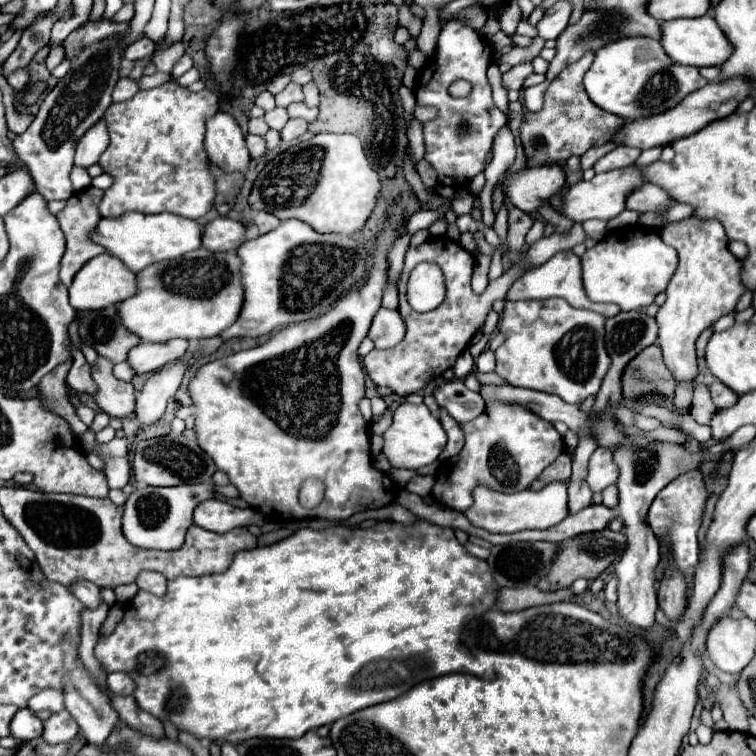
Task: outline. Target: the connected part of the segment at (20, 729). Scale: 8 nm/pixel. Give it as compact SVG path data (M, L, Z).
M18 709L12 719L12 737L20 741L30 741L42 735L42 721L30 709Z

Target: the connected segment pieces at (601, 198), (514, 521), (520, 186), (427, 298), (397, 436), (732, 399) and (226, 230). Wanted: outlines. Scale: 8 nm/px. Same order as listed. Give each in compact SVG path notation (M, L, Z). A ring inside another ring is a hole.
M630 165L624 169L616 169L610 173L600 173L592 181L580 181L572 185L564 199L562 199L562 215L572 219L574 223L584 223L588 219L614 219L626 209L626 199L632 191L638 191L642 185L646 185L648 179L644 177L644 169L638 165Z
M550 483L542 491L520 491L520 493L498 493L488 487L474 489L474 503L464 515L474 527L482 527L490 533L516 533L524 529L548 529L554 527L564 519L564 505L566 505L566 489L568 483Z
M542 165L510 175L504 185L504 193L518 209L534 213L538 207L548 203L552 195L560 193L564 185L566 173L560 165Z
M420 263L408 281L408 303L416 311L436 309L444 301L444 275L434 263Z
M402 403L398 405L396 413L394 413L394 423L392 427L384 433L384 449L382 453L388 457L392 467L398 469L420 469L424 465L430 465L438 459L438 455L442 453L444 445L446 445L448 437L446 431L440 423L440 419L436 419L426 405L410 405L410 403Z
M714 381L712 387L710 387L710 391L712 391L712 399L714 399L714 403L716 403L718 409L728 409L728 407L736 405L736 401L738 401L736 393L732 393L732 391L730 391L724 383L720 383L720 381Z
M216 217L204 227L202 245L210 251L236 251L246 241L246 227L228 217Z

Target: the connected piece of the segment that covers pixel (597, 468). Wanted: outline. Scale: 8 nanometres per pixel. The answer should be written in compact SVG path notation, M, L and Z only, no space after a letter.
M598 449L590 457L588 465L588 483L594 493L606 489L608 485L614 485L618 479L618 467L612 461L612 455L608 455L606 449Z

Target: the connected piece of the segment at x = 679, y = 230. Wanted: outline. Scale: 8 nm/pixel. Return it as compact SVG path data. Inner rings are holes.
M682 219L668 223L660 231L660 237L664 243L678 251L680 263L666 289L666 303L656 315L656 323L660 327L658 345L662 347L664 363L672 371L676 383L694 383L698 375L696 339L722 315L732 313L738 299L746 291L742 283L742 261L728 251L728 237L724 233L724 227L714 219Z

